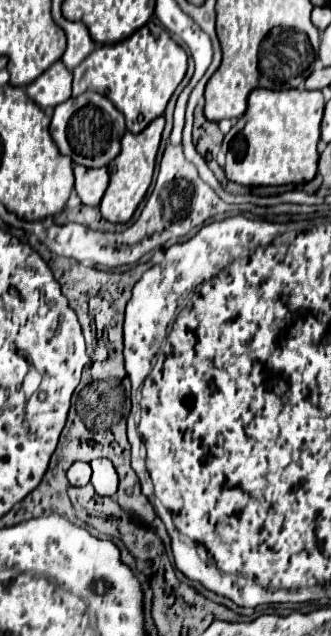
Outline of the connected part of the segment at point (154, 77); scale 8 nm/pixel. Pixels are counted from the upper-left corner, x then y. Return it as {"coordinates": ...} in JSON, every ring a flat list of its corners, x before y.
{"coordinates":[[148,21,132,37,94,49,74,69,72,95,80,95,84,91,106,95,126,117,128,131,140,133,150,125,150,121,164,113,172,93,186,75,186,67,188,55,184,49,166,33,162,25]]}

